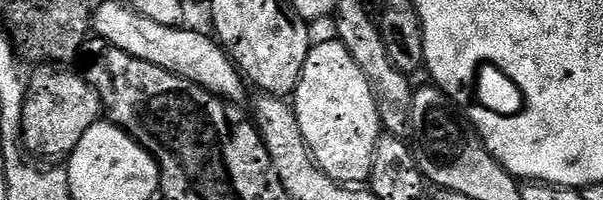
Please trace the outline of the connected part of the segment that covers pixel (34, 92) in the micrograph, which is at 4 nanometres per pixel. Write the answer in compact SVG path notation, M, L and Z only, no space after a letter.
M39 67L25 85L21 145L35 157L62 158L70 155L84 131L101 117L99 96L95 89L78 72L70 73L63 68L67 67Z

